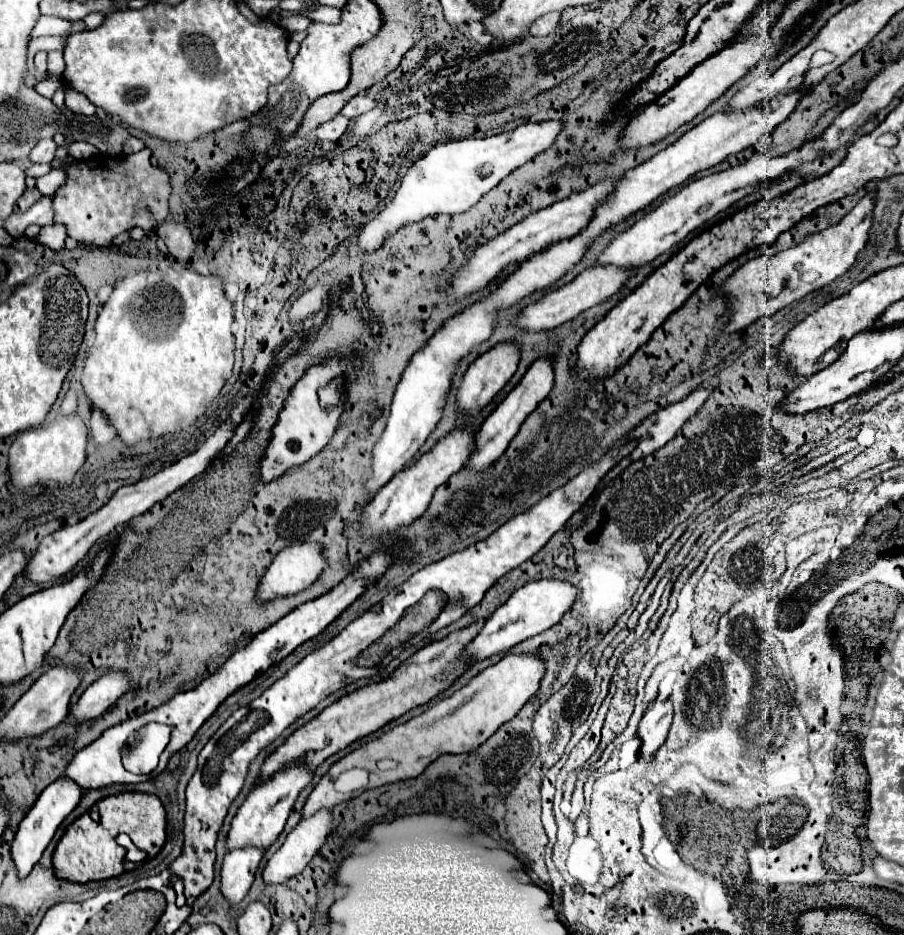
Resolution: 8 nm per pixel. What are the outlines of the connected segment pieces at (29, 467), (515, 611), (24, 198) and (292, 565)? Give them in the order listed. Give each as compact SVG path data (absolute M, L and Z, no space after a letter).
M79 413L57 415L51 423L29 429L17 435L9 449L9 473L17 489L25 489L35 483L71 483L73 475L81 469L87 449L87 427Z
M541 579L531 581L517 589L505 605L501 605L483 625L483 629L475 635L475 639L465 647L467 663L483 661L497 653L507 653L511 647L521 643L523 639L529 639L533 635L539 635L541 631L553 627L563 613L573 605L573 601L579 597L579 589L569 585L567 581L555 581L555 579Z
M33 187L33 189L27 189L19 199L17 199L17 205L15 205L15 211L27 211L31 205L35 205L39 199L43 197L43 193Z
M315 543L293 545L281 551L261 579L259 599L271 601L309 587L325 565L323 553Z

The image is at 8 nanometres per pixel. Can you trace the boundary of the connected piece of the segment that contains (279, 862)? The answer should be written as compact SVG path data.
M323 809L311 817L303 817L287 835L285 843L275 851L263 869L265 883L285 883L301 873L317 855L329 833L333 831L333 813Z

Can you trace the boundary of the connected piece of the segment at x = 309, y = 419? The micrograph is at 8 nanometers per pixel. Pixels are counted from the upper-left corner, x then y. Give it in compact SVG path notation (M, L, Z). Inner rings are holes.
M335 357L335 361L311 367L311 371L307 371L303 375L303 379L299 379L297 385L291 389L291 395L287 397L285 407L279 413L279 421L273 427L275 431L273 431L273 439L271 439L271 445L267 449L267 455L261 461L261 475L265 481L275 479L281 473L285 473L287 469L305 463L307 459L311 459L311 455L319 453L329 443L331 435L335 433L339 415L343 409L341 409L341 403L331 405L331 407L323 407L317 391L327 387L333 377L339 377L347 369L349 369L349 365L343 359Z

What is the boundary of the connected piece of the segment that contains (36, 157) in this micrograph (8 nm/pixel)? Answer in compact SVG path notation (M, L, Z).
M41 139L29 157L35 163L51 163L55 159L55 151L57 151L57 143L53 139Z

